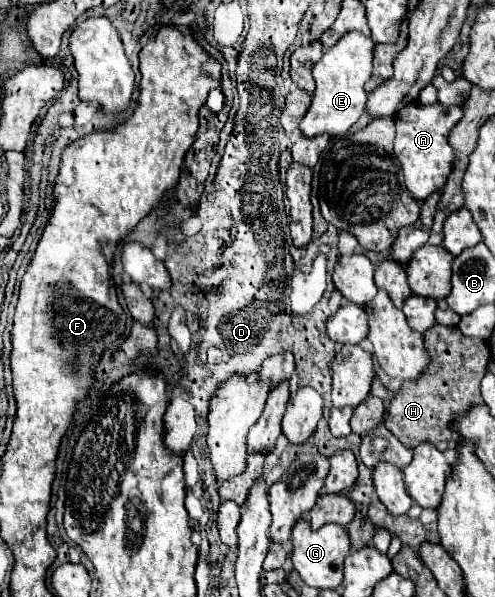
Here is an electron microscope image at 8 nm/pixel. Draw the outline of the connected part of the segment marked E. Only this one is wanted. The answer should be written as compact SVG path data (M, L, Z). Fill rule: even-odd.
M349 31L313 65L313 79L317 83L317 89L313 93L311 107L299 125L305 137L313 137L319 133L343 135L363 115L367 103L367 93L363 87L371 77L373 47L375 43L371 41L371 37L359 31Z

